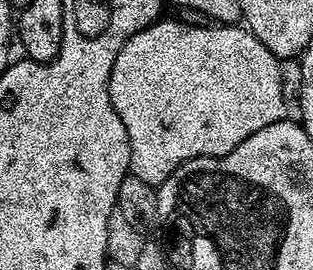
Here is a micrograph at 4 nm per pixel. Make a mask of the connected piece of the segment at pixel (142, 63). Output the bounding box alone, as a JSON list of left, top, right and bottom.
[109,18,288,188]

